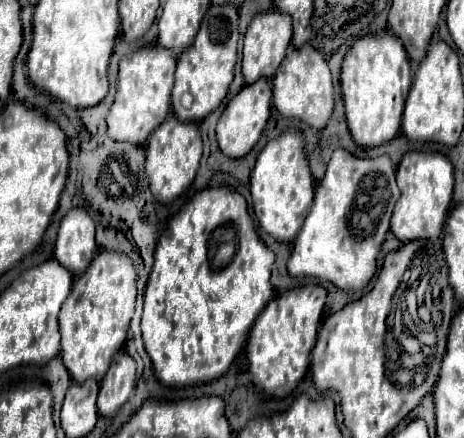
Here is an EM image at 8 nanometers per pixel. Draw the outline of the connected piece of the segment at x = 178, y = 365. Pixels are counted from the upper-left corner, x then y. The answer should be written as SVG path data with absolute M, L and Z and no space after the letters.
M228 187L204 189L180 209L158 239L154 267L144 293L142 339L158 381L170 387L192 387L210 383L230 369L248 339L254 319L274 295L270 283L272 265L274 253L260 241L246 199L240 193Z

